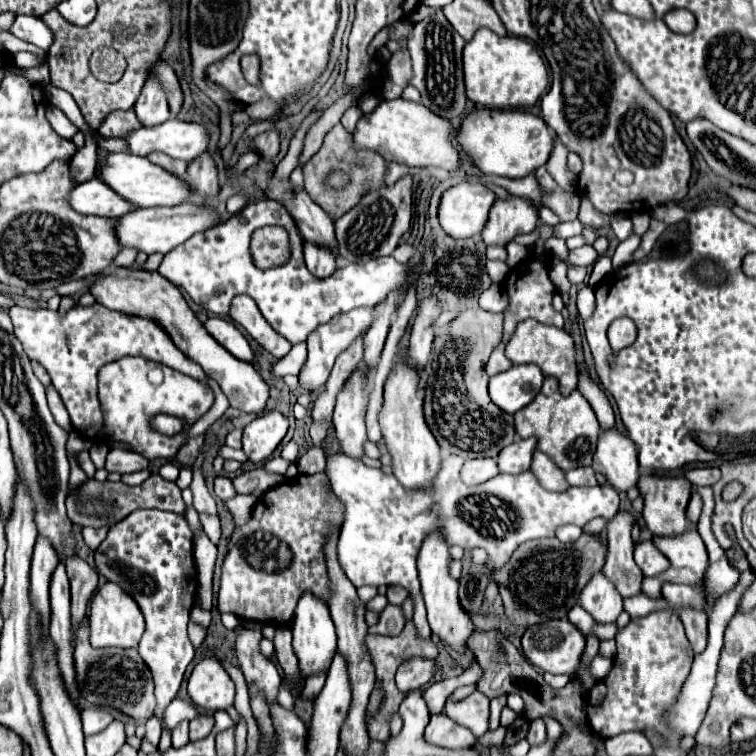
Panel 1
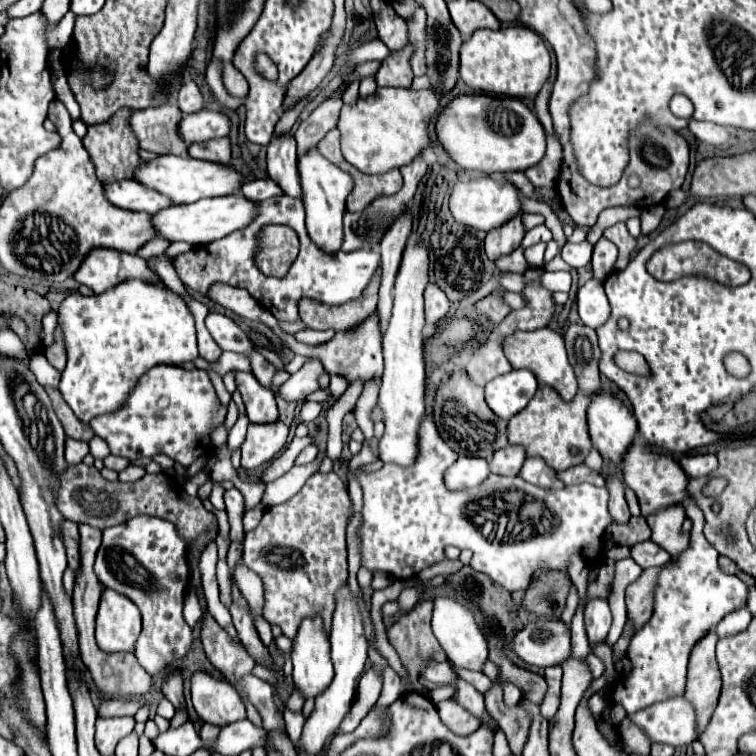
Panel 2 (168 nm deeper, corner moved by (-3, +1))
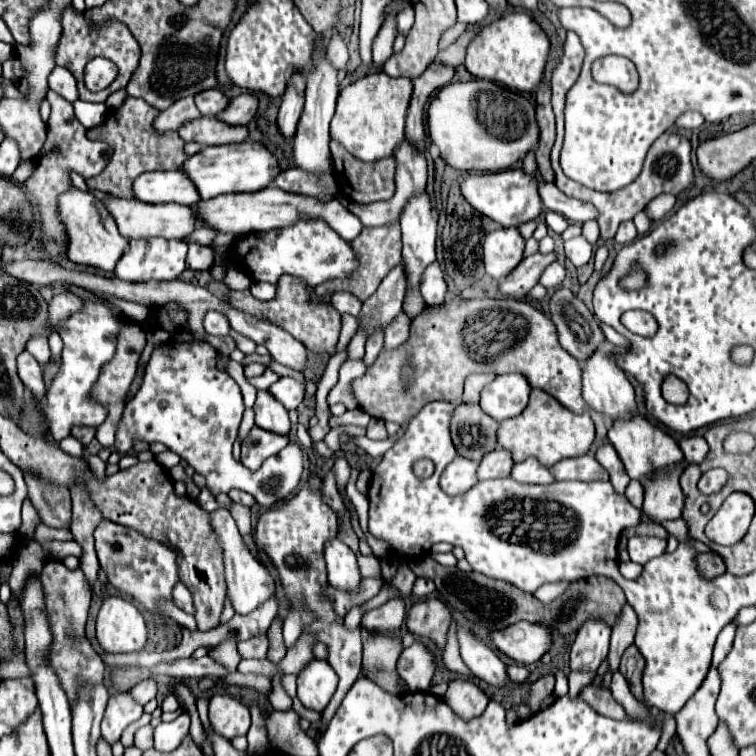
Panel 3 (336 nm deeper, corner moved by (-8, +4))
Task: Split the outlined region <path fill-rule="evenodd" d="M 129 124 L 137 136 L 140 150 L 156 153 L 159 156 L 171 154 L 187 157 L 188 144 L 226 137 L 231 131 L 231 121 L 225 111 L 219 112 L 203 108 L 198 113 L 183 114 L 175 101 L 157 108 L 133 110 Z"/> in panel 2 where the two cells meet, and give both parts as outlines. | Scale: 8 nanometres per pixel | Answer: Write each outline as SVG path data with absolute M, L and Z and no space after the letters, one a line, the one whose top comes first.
M175 101L157 108L133 110L129 124L137 136L140 150L159 156L187 157L188 143L179 134L183 115Z
M203 108L198 113L184 114L179 122L179 134L188 144L226 137L230 131L231 121L225 111Z

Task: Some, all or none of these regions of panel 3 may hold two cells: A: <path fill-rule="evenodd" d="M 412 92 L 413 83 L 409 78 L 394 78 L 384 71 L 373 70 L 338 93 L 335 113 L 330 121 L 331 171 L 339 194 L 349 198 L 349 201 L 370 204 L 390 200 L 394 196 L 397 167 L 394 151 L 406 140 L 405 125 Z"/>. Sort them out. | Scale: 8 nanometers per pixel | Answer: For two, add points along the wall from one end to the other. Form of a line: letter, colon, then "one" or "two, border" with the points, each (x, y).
A: two, border (331, 139), (335, 139), (353, 156), (364, 162), (373, 162), (389, 156), (393, 157)

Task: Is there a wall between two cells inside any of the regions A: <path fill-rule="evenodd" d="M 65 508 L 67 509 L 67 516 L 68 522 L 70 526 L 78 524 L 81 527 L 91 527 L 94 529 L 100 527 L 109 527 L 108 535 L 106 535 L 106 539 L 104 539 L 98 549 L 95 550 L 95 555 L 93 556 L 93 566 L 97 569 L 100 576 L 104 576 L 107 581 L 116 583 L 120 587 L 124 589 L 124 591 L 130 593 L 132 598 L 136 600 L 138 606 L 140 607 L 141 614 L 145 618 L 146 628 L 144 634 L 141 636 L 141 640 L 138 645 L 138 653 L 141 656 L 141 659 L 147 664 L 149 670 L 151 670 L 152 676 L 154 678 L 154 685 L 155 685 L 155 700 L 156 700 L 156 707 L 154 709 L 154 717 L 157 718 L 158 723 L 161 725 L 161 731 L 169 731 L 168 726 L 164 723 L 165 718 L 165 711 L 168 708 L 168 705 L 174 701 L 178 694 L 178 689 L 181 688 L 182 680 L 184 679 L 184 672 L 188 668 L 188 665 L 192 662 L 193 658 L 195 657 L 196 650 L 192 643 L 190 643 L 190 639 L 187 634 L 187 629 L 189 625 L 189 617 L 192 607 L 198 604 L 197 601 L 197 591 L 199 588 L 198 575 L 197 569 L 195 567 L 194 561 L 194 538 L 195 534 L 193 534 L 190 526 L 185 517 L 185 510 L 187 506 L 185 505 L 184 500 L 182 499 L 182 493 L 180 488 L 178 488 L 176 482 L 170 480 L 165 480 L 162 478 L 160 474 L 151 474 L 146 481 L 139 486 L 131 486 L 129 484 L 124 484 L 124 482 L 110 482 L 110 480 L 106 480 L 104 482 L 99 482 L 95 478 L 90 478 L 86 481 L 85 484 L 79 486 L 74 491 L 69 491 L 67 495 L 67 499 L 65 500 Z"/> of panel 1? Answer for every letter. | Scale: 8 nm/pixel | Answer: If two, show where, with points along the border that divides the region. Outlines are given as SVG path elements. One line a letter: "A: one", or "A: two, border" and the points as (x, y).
A: two, border (184, 515), (166, 509), (138, 508), (109, 527)

